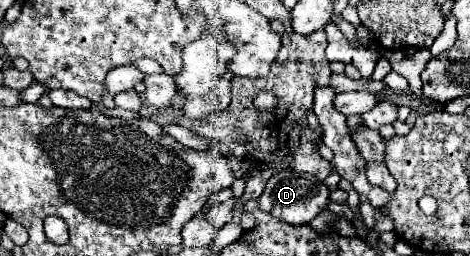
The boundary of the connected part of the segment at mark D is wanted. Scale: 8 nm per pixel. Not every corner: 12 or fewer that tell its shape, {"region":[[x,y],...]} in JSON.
{"region":[[275,173],[259,209],[305,225],[325,209],[329,187],[307,173]]}

